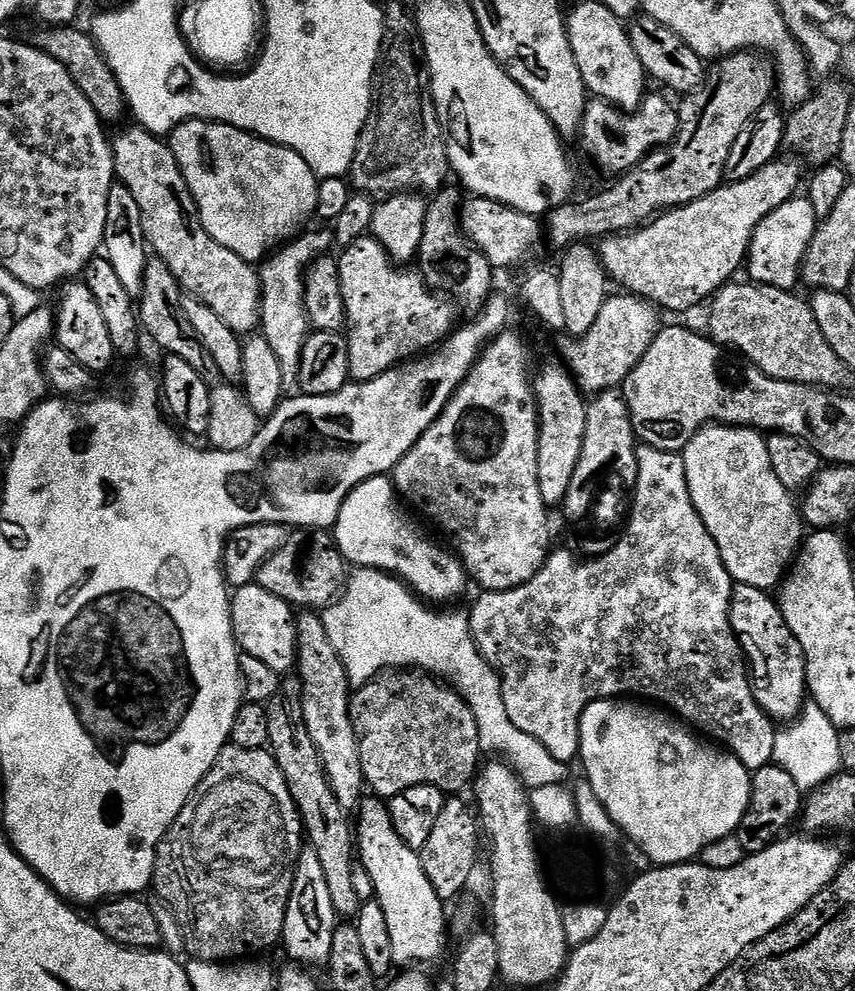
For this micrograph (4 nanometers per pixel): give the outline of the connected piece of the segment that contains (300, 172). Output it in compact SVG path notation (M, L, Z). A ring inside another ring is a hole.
M188 120L185 124L178 125L170 133L170 147L178 166L182 170L182 174L186 178L186 182L190 186L192 197L200 211L202 226L206 226L206 230L210 234L210 238L214 238L214 242L226 246L226 250L234 250L234 254L238 254L238 258L242 258L248 264L259 265L265 257L275 252L277 248L299 236L302 229L307 225L304 223L316 216L318 177L310 170L308 163L294 150L284 148L281 144L271 144L269 140L264 140L262 137L254 135L253 132L243 132L241 128L235 128L229 124L218 124L211 120Z

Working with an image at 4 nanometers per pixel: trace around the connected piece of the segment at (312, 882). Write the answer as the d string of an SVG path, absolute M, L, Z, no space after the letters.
M311 846L305 847L294 869L282 948L292 955L289 957L293 961L305 966L327 965L330 958L330 942L334 942L334 930L337 923L334 902L330 902L330 889L326 886L326 874L322 874L322 862L318 862L318 854Z

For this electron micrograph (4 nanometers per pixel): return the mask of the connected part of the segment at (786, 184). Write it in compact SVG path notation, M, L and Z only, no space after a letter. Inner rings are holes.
M777 158L770 161L750 178L721 183L719 188L715 188L701 200L681 204L678 208L670 208L635 230L603 237L599 241L598 251L600 260L604 263L604 271L615 283L617 280L624 287L621 289L625 293L651 300L661 309L669 308L672 312L688 312L691 308L698 307L704 299L705 303L735 277L732 275L739 268L741 271L745 267L748 247L758 222L762 222L762 218L778 210L778 206L782 206L801 191L801 165L795 159L792 159L793 161L784 159Z

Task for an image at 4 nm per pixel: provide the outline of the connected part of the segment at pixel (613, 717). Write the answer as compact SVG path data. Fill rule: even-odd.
M636 698L596 700L590 706L586 706L586 710L580 719L580 754L578 760L579 763L584 763L583 775L590 786L593 787L594 793L598 796L598 801L602 802L602 806L606 808L606 813L621 828L623 835L637 843L651 863L656 866L686 864L695 861L700 852L706 846L710 846L710 842L718 842L718 838L733 835L746 814L746 806L750 806L752 773L749 772L748 767L740 759L727 751L721 750L715 743L701 738L685 721L677 718L673 713L661 710L651 703L641 702Z

